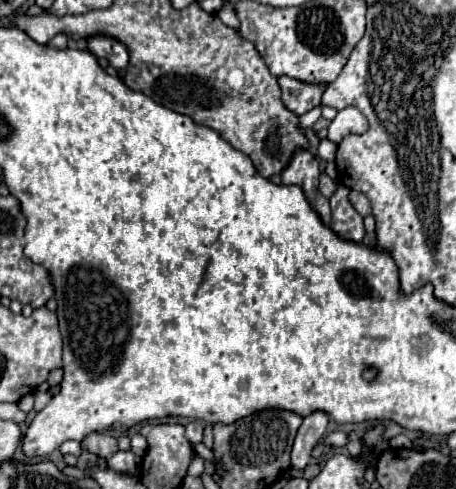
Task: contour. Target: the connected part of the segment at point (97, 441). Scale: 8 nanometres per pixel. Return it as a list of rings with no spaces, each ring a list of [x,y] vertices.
[[[91,432],[91,436],[83,438],[81,446],[97,456],[103,456],[103,458],[111,458],[119,448],[117,448],[117,440],[113,436],[107,436],[107,434],[101,434],[101,432]]]

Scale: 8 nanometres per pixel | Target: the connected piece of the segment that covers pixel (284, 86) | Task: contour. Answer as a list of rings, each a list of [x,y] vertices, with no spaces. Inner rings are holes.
[[[279,76],[279,88],[285,108],[301,116],[321,104],[321,96],[327,84],[307,84],[289,76]]]

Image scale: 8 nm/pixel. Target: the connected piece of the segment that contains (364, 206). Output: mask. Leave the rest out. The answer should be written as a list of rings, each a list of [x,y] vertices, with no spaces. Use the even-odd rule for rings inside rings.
[[[351,190],[349,200],[351,200],[353,208],[355,208],[361,216],[369,216],[369,214],[371,214],[371,206],[369,206],[369,200],[367,200],[367,196],[365,196],[365,194]]]

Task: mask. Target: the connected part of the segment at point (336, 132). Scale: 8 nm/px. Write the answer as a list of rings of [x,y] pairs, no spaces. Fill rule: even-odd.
[[[347,106],[347,108],[339,110],[335,120],[329,124],[327,138],[331,142],[339,144],[347,134],[363,134],[363,132],[367,132],[367,128],[369,128],[367,118],[355,106]]]

